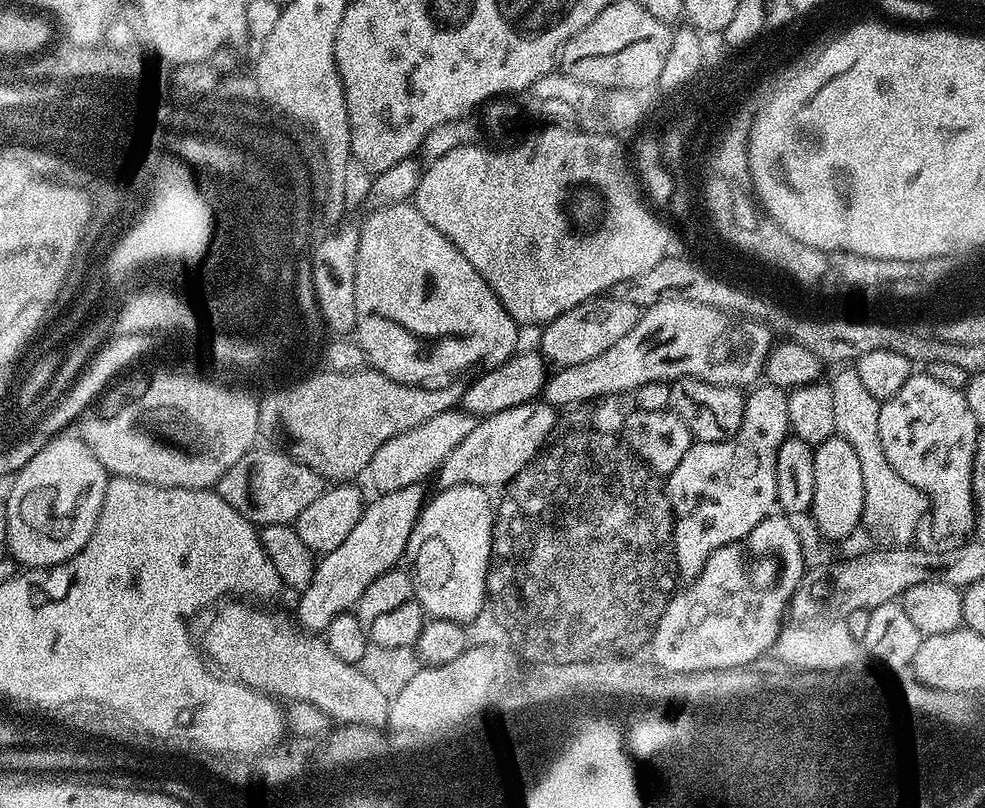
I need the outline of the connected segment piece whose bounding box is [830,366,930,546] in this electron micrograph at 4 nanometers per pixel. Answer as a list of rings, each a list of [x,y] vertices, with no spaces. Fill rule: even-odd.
[[[844,366],[836,377],[830,380],[834,394],[834,426],[836,435],[850,446],[854,446],[854,454],[862,465],[862,490],[864,491],[863,531],[868,531],[880,546],[908,546],[913,543],[920,523],[925,523],[930,512],[926,494],[918,490],[918,486],[910,486],[906,478],[894,471],[894,466],[882,451],[882,438],[878,438],[878,414],[881,401],[869,394],[862,378],[858,378],[855,367]]]

